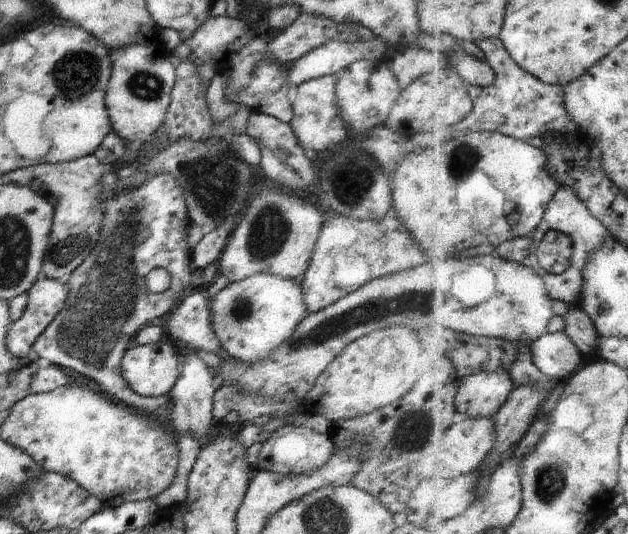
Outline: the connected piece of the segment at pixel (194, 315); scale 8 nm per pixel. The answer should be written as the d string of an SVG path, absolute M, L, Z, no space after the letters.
M192 292L189 296L182 297L161 321L161 323L166 324L168 336L172 339L176 338L181 345L191 349L206 350L206 352L217 354L221 344L212 328L209 301L200 292Z

